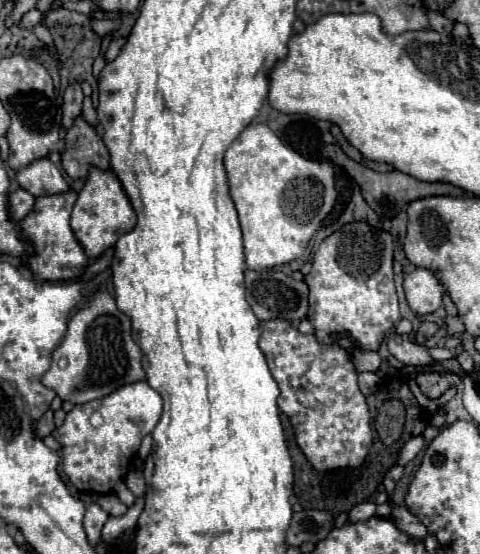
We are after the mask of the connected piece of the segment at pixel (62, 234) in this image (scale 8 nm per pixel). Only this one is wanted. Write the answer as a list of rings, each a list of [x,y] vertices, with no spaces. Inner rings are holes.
[[[60,193],[60,195],[48,195],[38,197],[34,211],[26,215],[26,219],[20,223],[22,235],[34,243],[34,255],[26,257],[30,261],[30,269],[36,273],[38,279],[58,281],[58,279],[74,279],[76,271],[82,275],[82,271],[88,267],[90,259],[84,253],[82,245],[78,245],[78,239],[74,237],[74,231],[70,227],[70,213],[76,203],[76,193]]]

